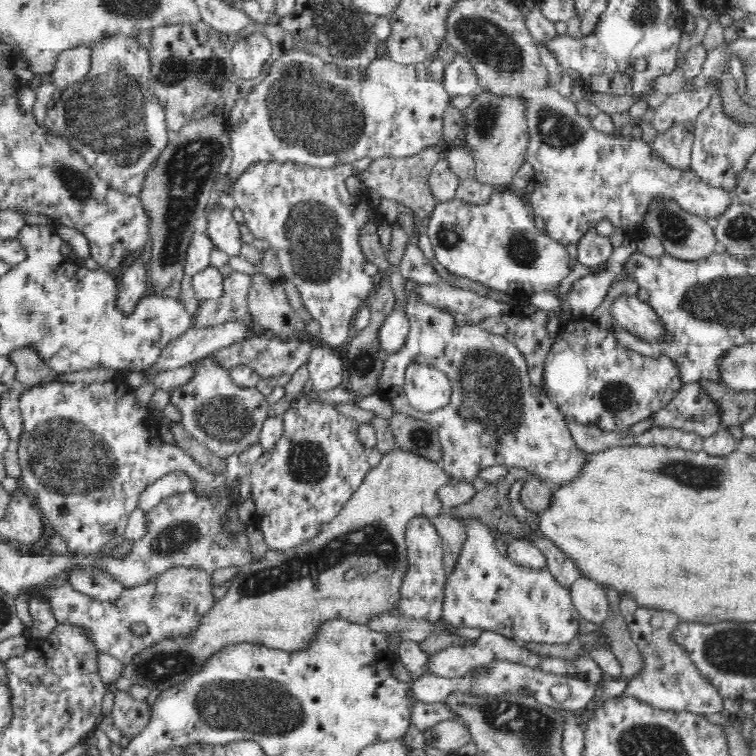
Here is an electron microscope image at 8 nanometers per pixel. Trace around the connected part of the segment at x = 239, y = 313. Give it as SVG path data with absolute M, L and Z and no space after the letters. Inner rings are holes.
M232 270L223 280L219 298L196 306L196 312L191 314L190 329L209 330L226 322L250 325L253 320L247 306L249 282L250 275Z

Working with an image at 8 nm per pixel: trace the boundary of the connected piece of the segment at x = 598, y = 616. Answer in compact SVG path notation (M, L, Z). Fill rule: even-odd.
M581 576L570 586L569 592L581 618L600 625L606 618L608 601L599 584L588 576Z

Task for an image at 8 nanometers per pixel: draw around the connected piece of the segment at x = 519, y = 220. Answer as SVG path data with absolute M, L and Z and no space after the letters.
M509 188L496 189L482 204L469 203L460 199L442 201L430 221L423 226L436 251L436 259L448 272L466 277L499 292L510 301L528 300L534 294L552 292L573 271L574 261L565 248L552 242L546 233L538 230L536 218L529 201Z

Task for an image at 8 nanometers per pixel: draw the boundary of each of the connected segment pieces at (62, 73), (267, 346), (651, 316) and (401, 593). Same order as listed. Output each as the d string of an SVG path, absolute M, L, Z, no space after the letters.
M84 43L74 48L62 51L55 58L55 67L52 70L53 84L64 91L76 80L82 79L91 69L92 49Z
M256 338L250 343L241 343L232 346L230 349L222 350L216 354L219 362L227 368L246 366L254 368L261 378L279 378L284 374L292 375L303 364L307 363L307 356L312 346L309 339L299 341L297 338Z
M637 295L621 297L613 312L623 331L629 332L640 342L646 342L646 345L664 345L675 340L674 331L667 327L662 316Z
M414 518L405 528L403 536L405 569L401 572L397 599L385 612L394 618L407 618L418 622L436 623L443 618L446 582L440 537L427 518Z

